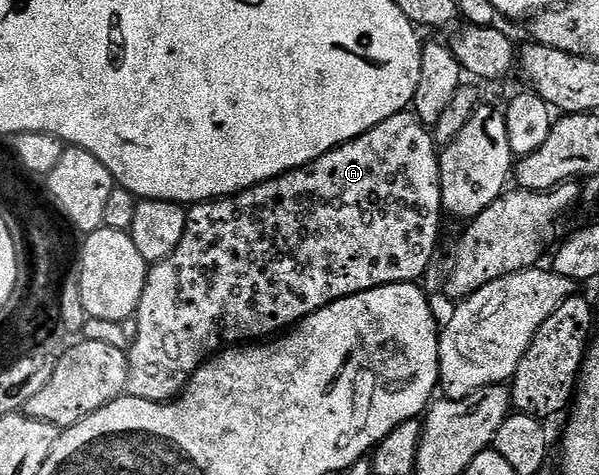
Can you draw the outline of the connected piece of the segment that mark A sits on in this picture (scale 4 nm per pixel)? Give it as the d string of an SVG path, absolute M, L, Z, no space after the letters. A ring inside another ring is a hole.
M408 109L381 121L381 125L369 129L361 137L317 157L317 161L309 165L273 177L236 195L226 195L223 199L210 199L204 203L194 204L187 213L185 237L181 237L181 245L177 245L177 249L173 249L173 253L169 253L165 261L150 264L147 272L145 293L141 293L141 301L133 320L135 340L127 351L129 377L126 394L154 403L174 400L187 386L192 373L228 345L243 345L248 341L263 341L268 337L278 336L294 327L300 319L338 299L374 287L422 280L427 274L427 268L432 266L434 259L431 258L434 257L435 246L439 243L439 218L444 218L445 215L441 197L439 157L440 152L437 150L434 134L429 130L428 124L419 120L414 110Z

